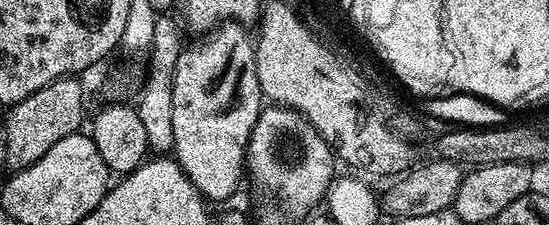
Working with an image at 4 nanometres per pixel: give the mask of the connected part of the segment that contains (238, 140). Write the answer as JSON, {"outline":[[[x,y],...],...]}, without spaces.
{"outline":[[[222,23],[204,34],[198,45],[182,48],[179,63],[175,67],[175,91],[173,93],[173,130],[175,143],[172,156],[179,167],[191,179],[206,202],[225,201],[243,185],[246,172],[245,152],[249,136],[259,119],[263,98],[257,78],[257,55],[254,42],[245,34],[246,26],[241,23]]]}

